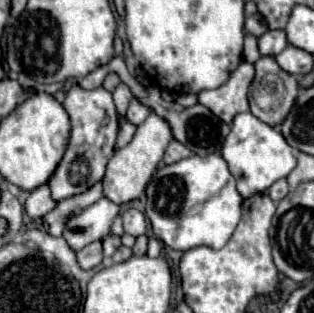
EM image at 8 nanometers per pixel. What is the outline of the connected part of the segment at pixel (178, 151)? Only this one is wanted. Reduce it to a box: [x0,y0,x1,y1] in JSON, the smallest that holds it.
[164,140,192,164]

